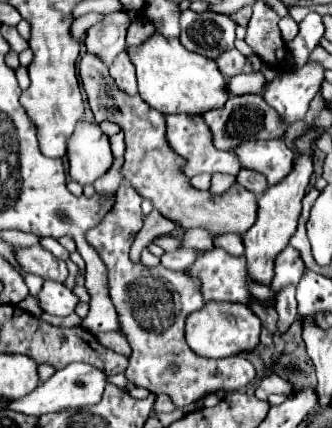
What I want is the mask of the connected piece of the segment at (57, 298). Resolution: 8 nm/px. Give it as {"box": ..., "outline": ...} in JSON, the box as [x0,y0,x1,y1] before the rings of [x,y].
{"box":[37,280,79,316],"outline":[[[49,280],[43,282],[43,288],[37,294],[37,300],[41,310],[55,316],[69,316],[75,310],[75,304],[79,302],[79,298],[61,282],[49,282]]]}

